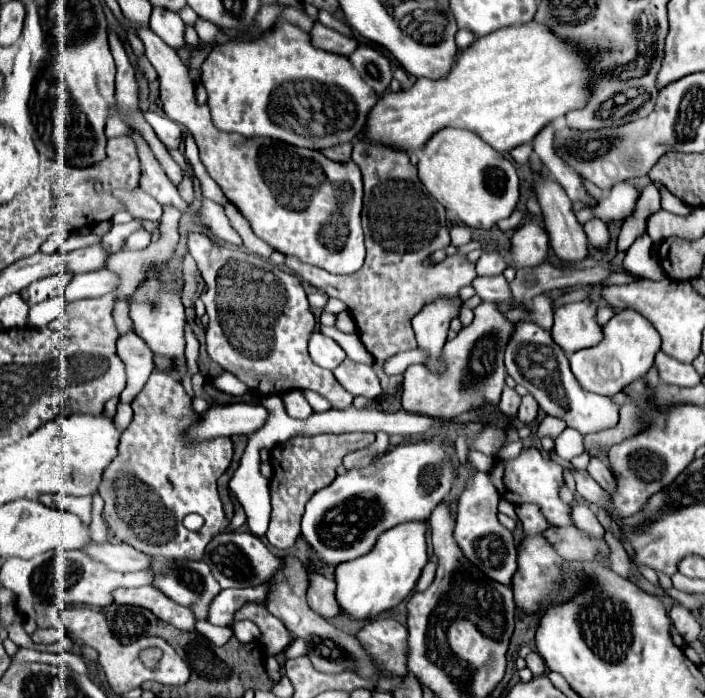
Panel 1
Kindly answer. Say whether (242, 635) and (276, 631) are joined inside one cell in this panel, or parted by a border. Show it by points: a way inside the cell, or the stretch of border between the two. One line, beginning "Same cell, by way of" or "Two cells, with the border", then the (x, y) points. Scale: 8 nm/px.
Two cells, with the border (234, 622), (244, 620), (253, 621), (253, 623), (255, 623), (255, 625), (257, 625), (257, 627), (259, 627), (260, 629), (260, 642)

